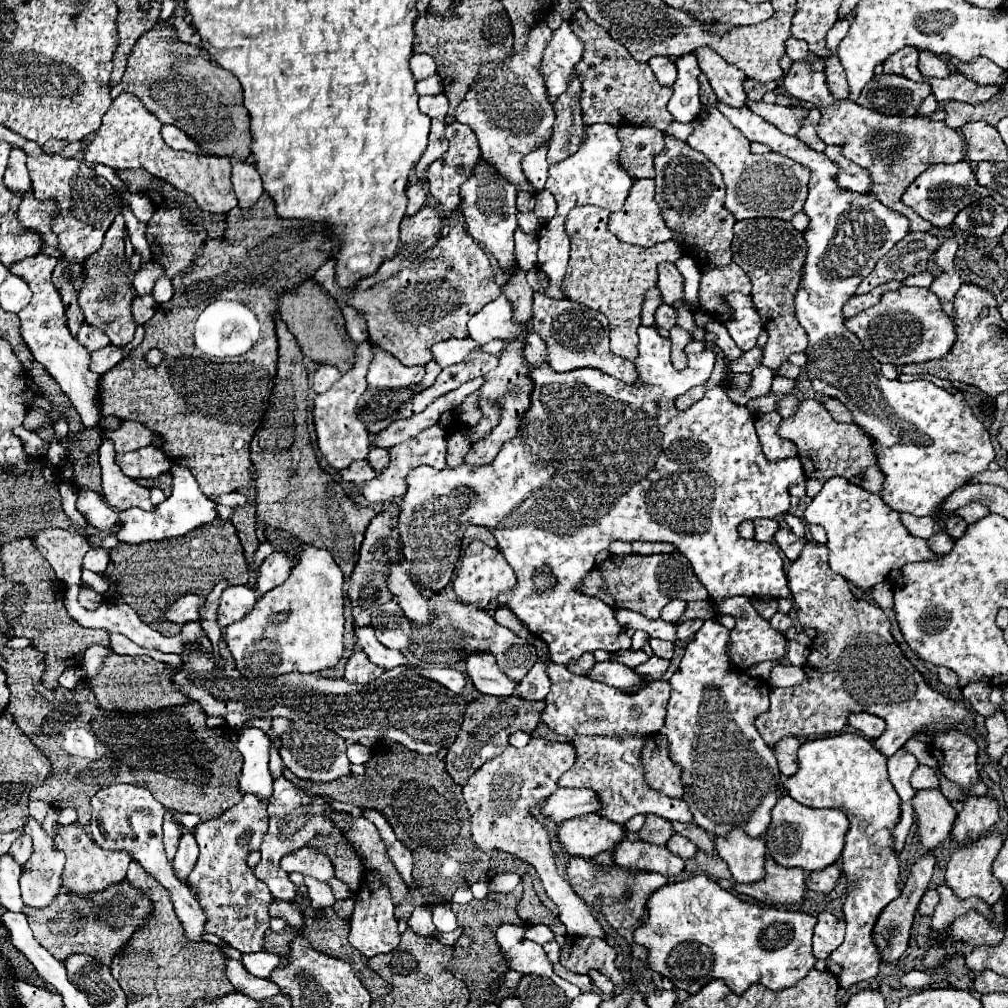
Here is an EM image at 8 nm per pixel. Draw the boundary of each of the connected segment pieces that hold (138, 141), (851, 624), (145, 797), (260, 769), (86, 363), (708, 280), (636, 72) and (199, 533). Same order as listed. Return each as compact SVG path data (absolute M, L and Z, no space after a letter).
M128 93L120 95L102 117L100 129L84 145L84 161L88 165L102 163L112 169L146 169L150 175L190 193L198 207L210 213L228 213L234 205L238 205L230 183L231 160L227 157L206 157L203 154L174 151L162 141L160 127L162 123L154 119L154 115L138 97Z
M808 541L802 547L800 557L790 565L788 569L788 587L794 597L794 607L798 613L798 621L802 629L816 629L816 637L810 645L810 655L804 663L804 671L808 675L808 681L794 687L776 688L770 691L770 709L758 715L756 729L762 735L762 739L772 747L782 737L808 737L808 735L834 735L838 733L850 713L866 711L872 715L878 715L886 721L886 731L882 737L876 739L876 749L890 757L894 755L916 731L928 731L932 723L940 723L944 719L962 721L966 725L974 725L970 711L962 703L952 703L938 691L934 691L926 679L908 663L908 659L902 655L898 643L890 635L890 621L886 613L876 607L874 603L868 603L866 599L858 599L850 587L848 581L834 573L828 567L828 549L824 545L818 545L814 541Z
M110 785L110 787L104 787L90 799L90 805L92 805L90 833L92 833L94 841L102 849L126 851L126 853L130 853L132 861L136 861L140 867L146 867L146 873L152 879L156 879L168 891L170 901L174 903L176 915L182 921L188 939L202 941L206 915L198 907L198 901L192 897L190 887L174 877L172 865L166 861L166 855L164 855L162 821L164 821L166 809L152 797L152 793L146 787L138 787L138 785Z
M262 731L262 741L254 741L254 757L244 757L244 765L238 777L238 791L242 795L256 795L268 801L272 795L272 775L268 771L268 749L270 739Z
M38 253L30 259L22 259L10 267L14 275L24 279L32 291L30 303L18 313L20 319L20 335L26 341L28 349L32 351L34 359L44 365L44 369L52 375L52 379L62 387L62 391L68 395L72 405L76 407L78 415L82 417L82 423L86 427L98 427L100 425L100 415L96 407L98 399L98 375L90 371L90 353L86 347L82 347L72 333L66 329L66 315L64 315L64 305L60 301L60 293L52 285L52 271L56 267L56 257Z
M728 265L726 269L714 269L708 267L702 271L702 281L700 281L700 303L706 307L710 315L726 317L728 309L724 305L724 295L730 291L742 291L750 295L752 283L748 275L736 265Z
M578 9L572 15L570 27L574 35L578 35L578 39L584 43L582 59L576 65L576 75L582 77L580 107L586 125L594 123L610 123L616 127L648 125L664 131L674 121L666 109L672 89L658 85L650 65L634 61L626 47L614 41L600 25L592 23L588 15L582 13L582 9Z
M220 517L214 519L214 523L208 523L206 527L198 527L198 529L194 529L182 537L176 537L176 539L150 541L150 543L140 543L140 545L120 543L114 551L114 563L110 563L110 569L102 577L110 583L110 589L102 597L104 601L130 605L146 625L150 625L152 629L160 631L166 637L176 635L182 629L182 625L168 623L166 619L162 619L162 611L166 611L166 607L170 603L174 603L176 599L180 599L182 595L190 595L190 593L208 595L220 581L228 581L230 585L248 585L248 581L250 581L244 551L242 551L240 539L236 535L236 529L230 521L222 521Z

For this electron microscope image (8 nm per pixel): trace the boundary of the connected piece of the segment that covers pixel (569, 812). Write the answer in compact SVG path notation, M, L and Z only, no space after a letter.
M556 789L550 799L540 807L542 815L546 815L554 823L564 823L574 817L582 817L586 813L594 813L600 809L598 795L588 789Z

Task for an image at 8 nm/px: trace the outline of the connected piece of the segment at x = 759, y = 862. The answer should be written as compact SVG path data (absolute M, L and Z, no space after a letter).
M734 829L722 837L714 837L716 855L728 863L736 883L754 883L764 877L766 843L748 837L742 829Z

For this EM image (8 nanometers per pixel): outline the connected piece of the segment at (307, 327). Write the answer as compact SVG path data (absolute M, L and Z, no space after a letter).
M312 279L304 281L296 293L286 293L280 297L280 319L286 323L288 331L296 335L296 341L308 359L314 363L334 365L340 373L352 369L356 359L356 343L346 331L346 321L336 301L330 299Z

